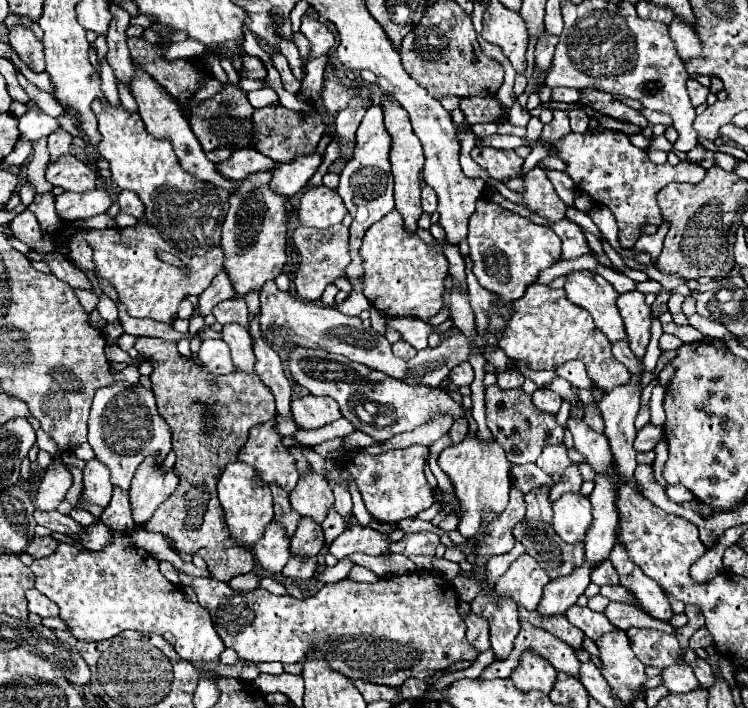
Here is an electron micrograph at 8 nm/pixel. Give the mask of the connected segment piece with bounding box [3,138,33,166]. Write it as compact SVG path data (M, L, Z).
M19 140L17 144L15 144L15 148L13 148L13 152L3 160L7 166L21 166L21 164L25 164L27 160L29 160L29 156L31 156L31 142L29 140Z

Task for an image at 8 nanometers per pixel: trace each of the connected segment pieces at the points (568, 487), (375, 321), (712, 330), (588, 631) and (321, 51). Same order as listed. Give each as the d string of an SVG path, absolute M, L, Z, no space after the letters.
M571 464L569 468L565 468L565 472L561 474L561 480L551 488L551 492L549 492L549 500L551 502L555 502L559 496L563 496L563 494L567 494L567 492L575 492L575 490L579 490L581 488L581 484L583 484L583 478L581 478L581 474L579 474L579 470L577 470L577 466L575 464Z
M373 306L369 310L370 312L370 320L371 320L371 326L376 329L376 331L384 335L386 331L386 318L380 312L376 310L376 308L373 308Z
M693 314L687 318L689 324L693 328L697 328L701 334L707 334L707 336L713 336L713 338L727 338L731 336L729 330L721 324L721 322L715 322L715 320L709 320L709 318L703 318L699 314Z
M573 606L569 608L569 612L565 614L567 620L577 626L579 630L585 632L587 638L591 640L599 640L603 634L609 634L609 632L617 632L619 628L615 628L605 614L599 614L599 612L593 612L589 608L581 608L581 606Z
M303 16L301 20L301 32L307 36L307 40L311 42L311 52L309 52L309 60L315 60L319 56L327 56L329 50L335 46L335 36L329 32L329 28L313 18Z

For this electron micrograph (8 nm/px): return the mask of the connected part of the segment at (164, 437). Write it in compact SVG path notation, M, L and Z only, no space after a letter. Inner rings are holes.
M115 382L99 388L93 398L89 416L89 444L95 458L111 470L111 484L127 492L135 470L147 456L155 456L155 460L161 462L171 452L171 432L161 416L157 416L151 390L145 390L141 384L131 386L125 382Z

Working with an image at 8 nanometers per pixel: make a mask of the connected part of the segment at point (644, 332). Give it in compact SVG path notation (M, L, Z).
M639 290L623 292L617 298L617 308L625 320L631 350L635 352L635 356L643 358L645 348L649 344L649 324L651 324L651 308L645 306L645 294L641 294Z

